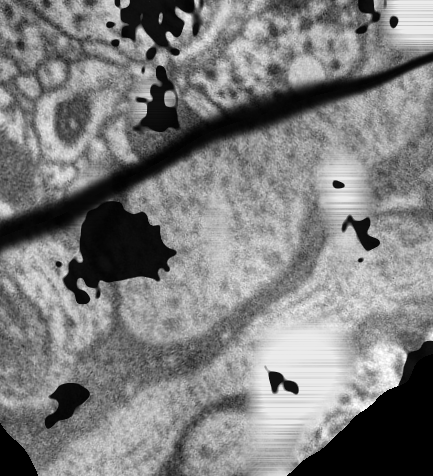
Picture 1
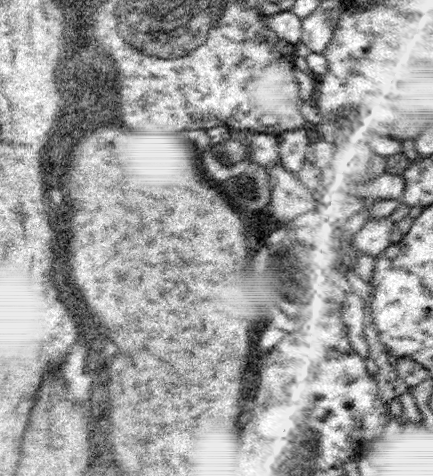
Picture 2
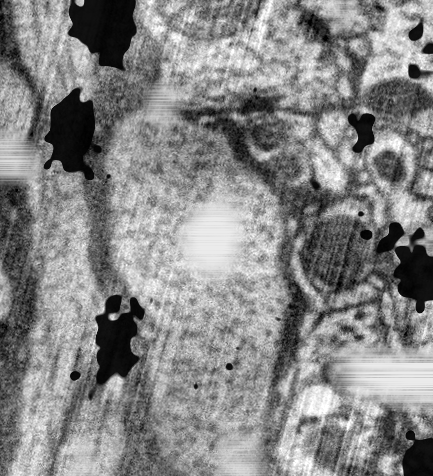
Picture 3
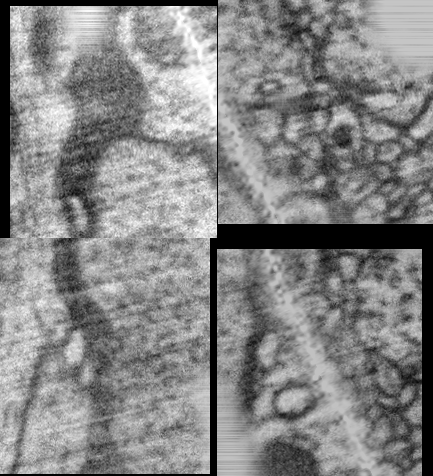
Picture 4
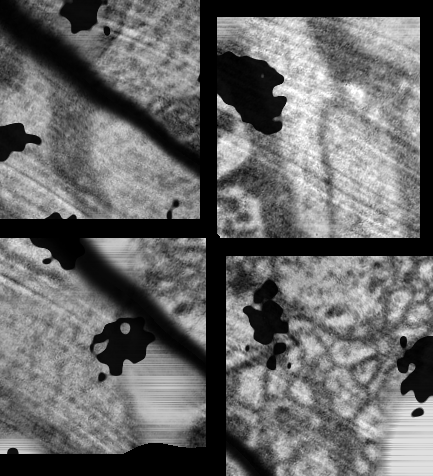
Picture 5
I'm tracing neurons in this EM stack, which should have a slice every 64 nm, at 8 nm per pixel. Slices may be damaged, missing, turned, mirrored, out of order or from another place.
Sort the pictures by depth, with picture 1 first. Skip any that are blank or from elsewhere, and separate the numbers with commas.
1, 3, 2, 4, 5

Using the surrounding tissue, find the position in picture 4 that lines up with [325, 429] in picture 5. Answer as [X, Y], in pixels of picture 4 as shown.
[327, 194]

